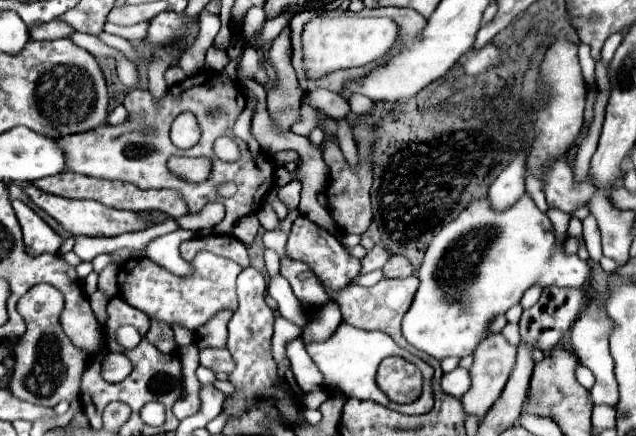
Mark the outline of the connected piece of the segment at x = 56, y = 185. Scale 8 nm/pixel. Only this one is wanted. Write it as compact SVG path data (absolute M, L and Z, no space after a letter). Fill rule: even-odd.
M62 172L58 176L48 176L42 180L34 180L32 182L36 188L54 194L54 196L62 196L62 198L90 198L96 202L102 202L104 206L110 208L118 208L118 210L132 210L132 212L140 212L140 210L160 210L166 212L170 218L178 218L188 214L188 208L184 204L184 200L180 198L180 194L176 190L140 190L134 184L126 184L120 180L100 180L100 178L88 178L82 174L72 174L72 172Z

